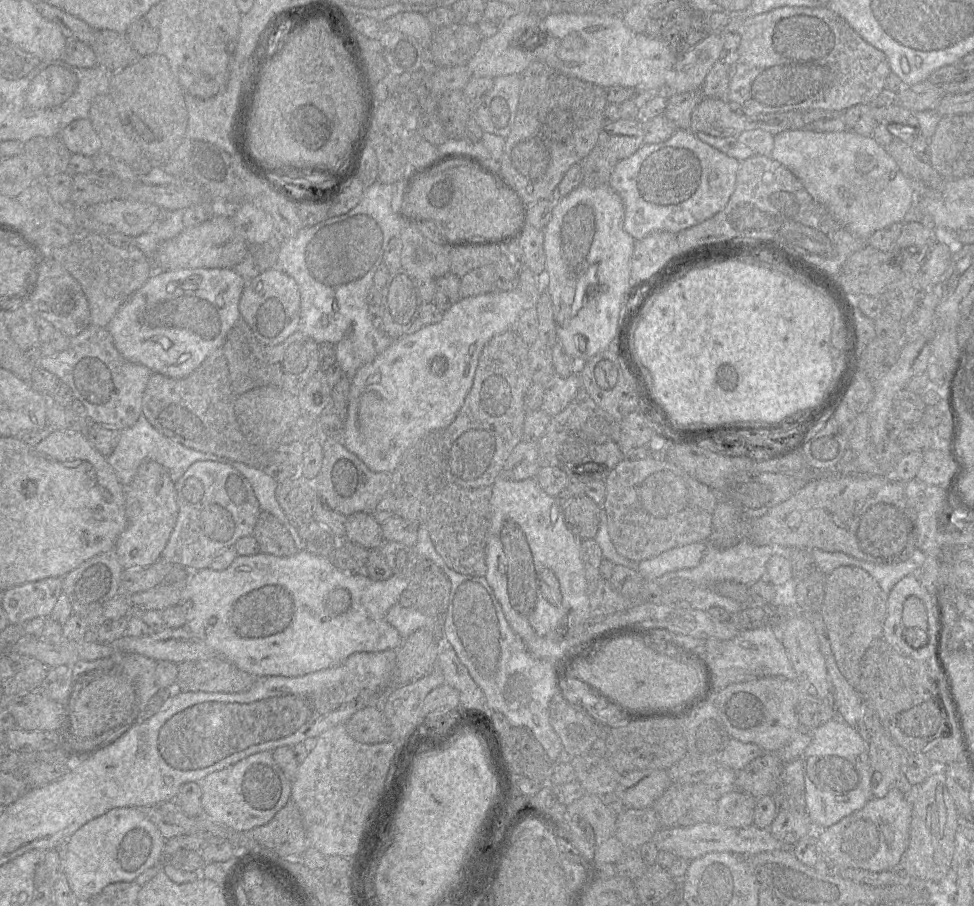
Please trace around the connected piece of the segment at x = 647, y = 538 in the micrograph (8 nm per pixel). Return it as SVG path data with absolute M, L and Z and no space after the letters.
M661 455L641 460L623 458L605 478L603 509L615 550L640 562L696 542L707 542L717 500L712 489Z

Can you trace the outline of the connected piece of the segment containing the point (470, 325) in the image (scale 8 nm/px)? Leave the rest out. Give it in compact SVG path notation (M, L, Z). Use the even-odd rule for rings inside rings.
M521 289L490 292L460 298L444 312L442 320L425 325L413 334L393 339L392 344L372 362L363 366L351 379L348 416L344 425L343 444L373 472L392 474L403 454L432 430L445 430L455 420L469 393L479 357L484 346L496 335L514 326L529 306L529 295Z

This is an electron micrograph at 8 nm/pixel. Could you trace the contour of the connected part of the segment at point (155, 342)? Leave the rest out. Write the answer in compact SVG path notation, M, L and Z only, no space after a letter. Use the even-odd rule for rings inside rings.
M234 268L158 270L152 273L147 281L119 308L105 328L111 334L117 351L127 361L143 365L150 369L152 373L162 374L170 378L184 378L192 374L213 351L222 348L227 334L240 319L239 302L244 286L244 279L234 270Z

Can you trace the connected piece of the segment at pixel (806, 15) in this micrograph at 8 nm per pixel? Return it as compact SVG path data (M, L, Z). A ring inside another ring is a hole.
M784 6L744 19L741 28L741 41L738 47L738 53L739 58L729 83L728 101L730 103L738 104L740 106L740 111L746 115L788 111L808 112L812 110L844 112L855 105L868 105L872 100L876 99L880 95L886 94L884 85L886 78L891 73L888 59L882 51L866 42L838 14L823 6L816 8Z

